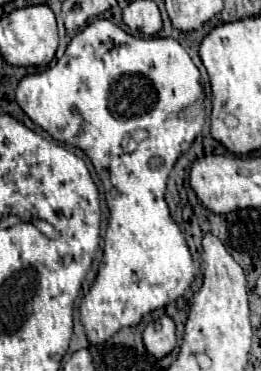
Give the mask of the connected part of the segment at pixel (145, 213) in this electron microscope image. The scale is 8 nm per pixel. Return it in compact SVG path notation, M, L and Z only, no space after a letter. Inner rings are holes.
M95 20L69 42L63 58L57 60L55 66L39 74L29 74L19 82L17 102L23 112L49 136L59 142L79 146L91 158L95 172L107 188L105 198L111 218L105 234L103 262L95 284L89 294L83 296L79 306L79 318L93 348L121 328L139 324L145 314L181 298L195 282L197 264L191 258L185 234L169 214L165 190L173 164L185 150L191 148L205 122L205 92L201 76L187 50L177 40L135 37L109 20ZM139 128L147 130L149 136L141 142L121 146L123 134Z

